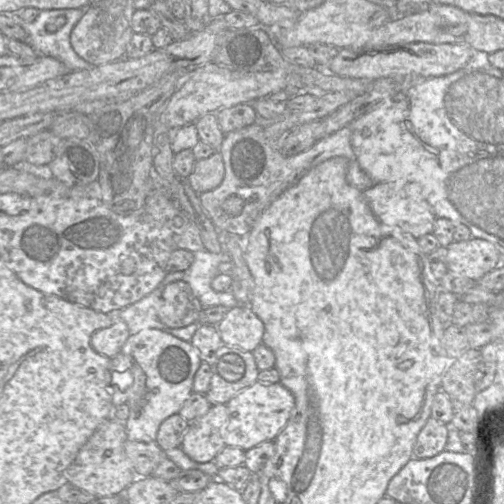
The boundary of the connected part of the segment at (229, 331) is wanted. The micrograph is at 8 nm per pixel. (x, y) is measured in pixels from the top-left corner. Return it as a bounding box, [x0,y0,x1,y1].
[217,305,264,351]

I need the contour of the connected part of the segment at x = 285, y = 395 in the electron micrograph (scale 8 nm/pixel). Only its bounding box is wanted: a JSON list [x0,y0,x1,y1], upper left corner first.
[223,381,295,451]

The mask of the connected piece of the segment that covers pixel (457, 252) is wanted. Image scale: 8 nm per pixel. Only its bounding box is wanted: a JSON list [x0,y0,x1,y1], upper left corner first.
[447,238,503,280]

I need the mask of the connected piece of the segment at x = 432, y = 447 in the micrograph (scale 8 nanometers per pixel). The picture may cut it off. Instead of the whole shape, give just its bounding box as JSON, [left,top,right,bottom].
[413,416,449,458]

